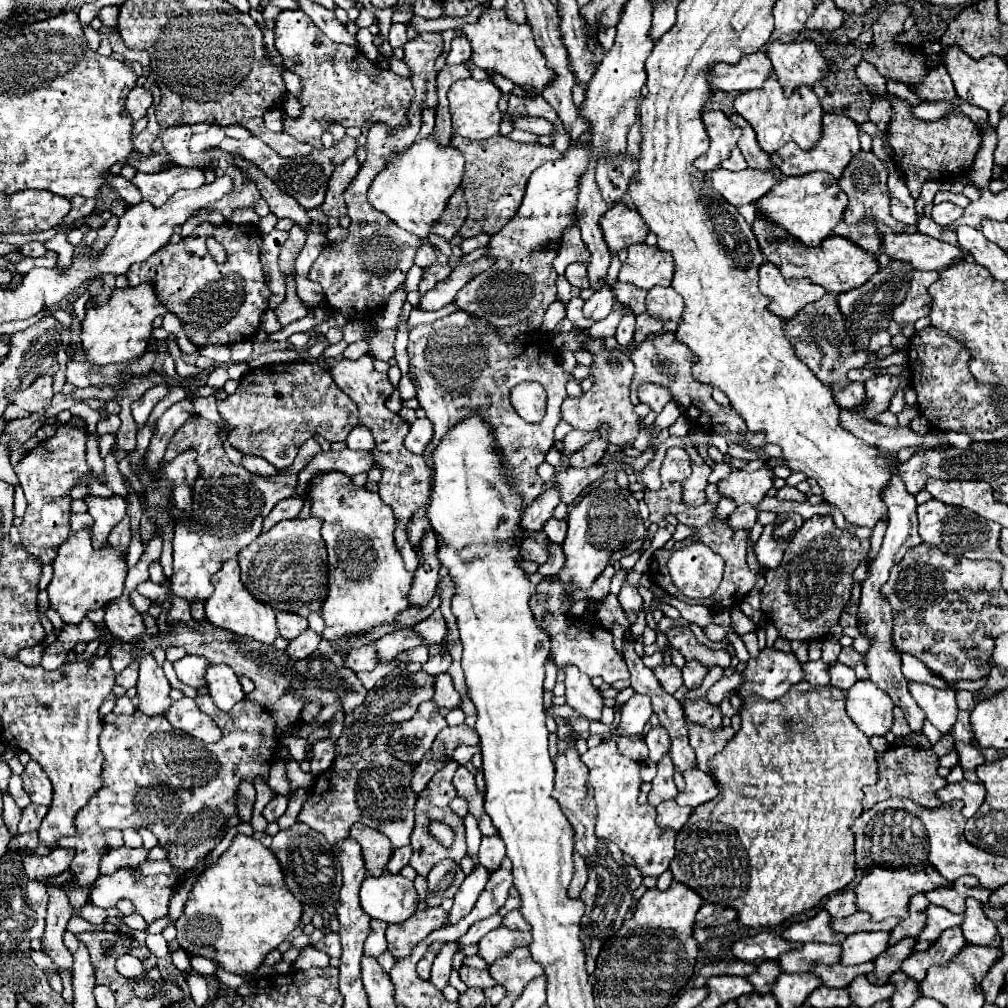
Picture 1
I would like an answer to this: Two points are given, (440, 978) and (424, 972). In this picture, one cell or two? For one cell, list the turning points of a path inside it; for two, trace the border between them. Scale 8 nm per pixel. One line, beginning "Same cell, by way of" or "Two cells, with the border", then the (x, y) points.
Two cells, with the border (429, 980), (434, 960), (437, 958), (438, 952), (441, 952), (441, 949), (445, 946), (445, 942)

